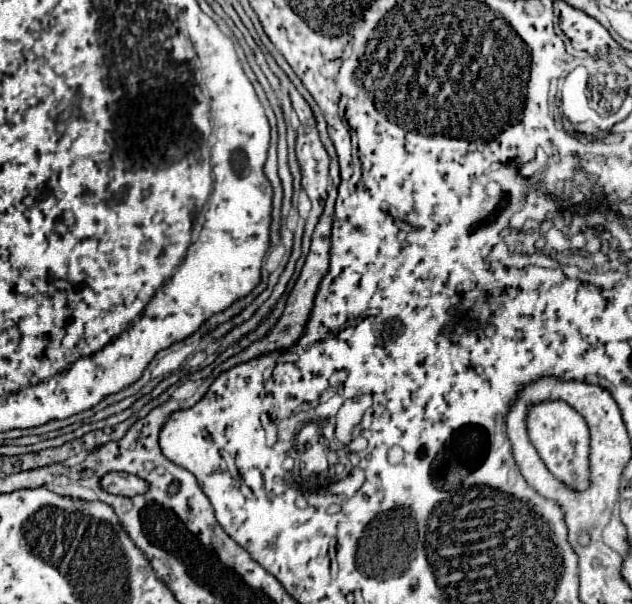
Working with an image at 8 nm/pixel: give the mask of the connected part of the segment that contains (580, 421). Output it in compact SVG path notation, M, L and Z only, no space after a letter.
M543 401L537 403L527 415L527 431L529 439L545 461L547 469L555 479L565 483L569 489L581 493L589 489L589 427L585 419L563 401Z

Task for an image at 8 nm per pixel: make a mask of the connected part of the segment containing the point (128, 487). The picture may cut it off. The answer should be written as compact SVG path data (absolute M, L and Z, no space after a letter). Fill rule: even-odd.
M107 473L101 477L99 481L101 489L113 495L125 495L125 497L133 497L137 493L145 493L147 491L147 483L135 475L127 475L127 473Z

